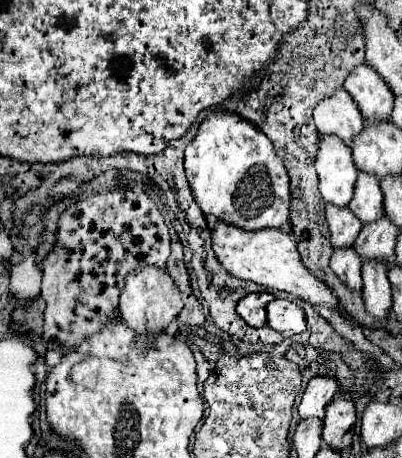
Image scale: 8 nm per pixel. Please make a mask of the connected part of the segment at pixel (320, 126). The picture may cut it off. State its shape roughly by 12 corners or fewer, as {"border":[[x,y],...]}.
{"border":[[345,90],[313,110],[317,134],[345,146],[363,132],[363,116]]}

